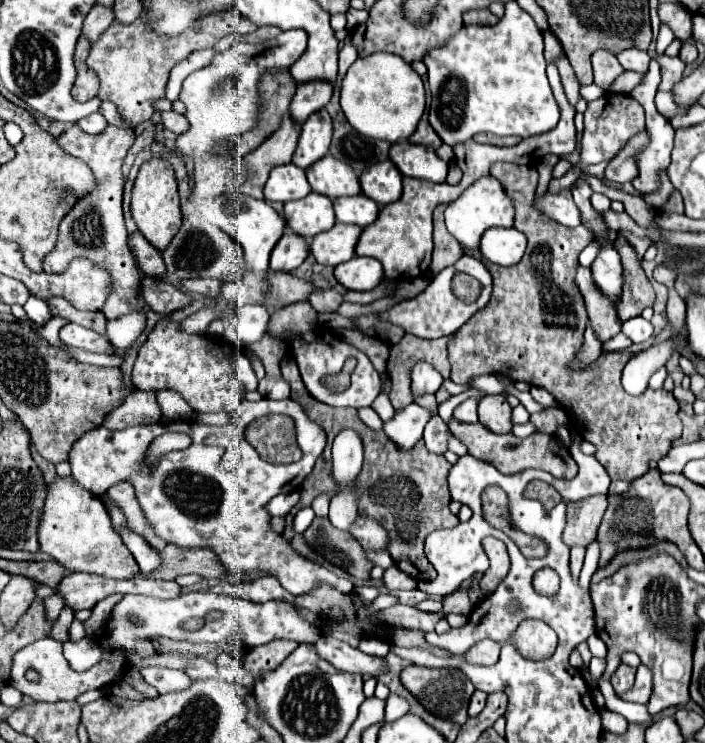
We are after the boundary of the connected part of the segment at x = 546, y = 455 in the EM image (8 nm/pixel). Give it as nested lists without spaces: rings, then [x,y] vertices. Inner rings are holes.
[[[454,418],[450,422],[450,430],[460,442],[466,444],[468,454],[472,454],[474,458],[480,458],[480,460],[496,466],[502,474],[512,476],[512,474],[518,474],[518,472],[528,470],[528,468],[538,468],[538,470],[550,472],[556,478],[572,478],[572,476],[576,476],[576,470],[578,470],[576,462],[572,460],[568,448],[564,448],[560,444],[560,440],[556,436],[552,436],[552,434],[534,432],[534,434],[530,434],[526,438],[518,438],[512,432],[508,432],[508,434],[498,436],[498,434],[490,434],[484,426],[480,426],[480,422],[470,426],[470,424],[458,424],[458,422],[454,422]]]

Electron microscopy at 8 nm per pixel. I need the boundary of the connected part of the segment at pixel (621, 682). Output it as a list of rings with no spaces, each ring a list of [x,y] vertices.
[[[620,664],[618,670],[612,674],[612,686],[616,690],[616,694],[624,694],[628,690],[632,690],[634,686],[634,674],[636,674],[636,668],[632,666],[626,666],[626,664]]]

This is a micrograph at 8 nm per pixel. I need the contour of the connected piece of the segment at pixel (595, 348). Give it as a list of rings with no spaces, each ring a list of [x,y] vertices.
[[[588,324],[588,326],[586,326],[586,334],[584,334],[584,348],[582,348],[580,354],[578,354],[578,358],[576,358],[576,362],[574,362],[574,368],[584,368],[586,364],[594,362],[594,360],[600,356],[600,352],[602,352],[602,342],[598,340],[596,332],[590,330],[590,328],[592,328],[592,326]]]

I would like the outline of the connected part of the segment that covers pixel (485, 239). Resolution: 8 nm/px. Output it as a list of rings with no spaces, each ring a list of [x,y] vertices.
[[[490,228],[482,236],[480,252],[482,256],[500,266],[518,264],[526,250],[526,236],[516,228]]]

